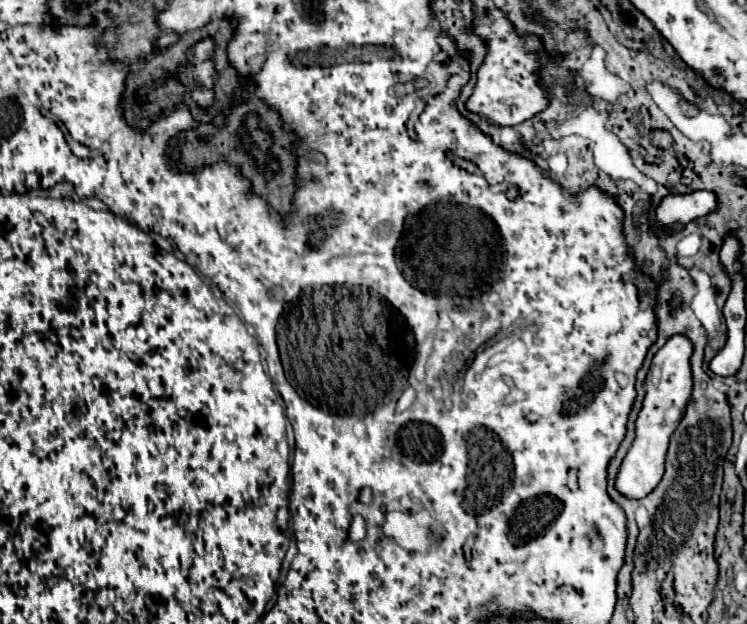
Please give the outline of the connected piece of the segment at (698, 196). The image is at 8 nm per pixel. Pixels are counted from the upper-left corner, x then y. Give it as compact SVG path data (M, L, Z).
M694 191L688 195L668 195L656 207L656 219L670 231L678 231L688 221L714 213L718 209L716 193Z

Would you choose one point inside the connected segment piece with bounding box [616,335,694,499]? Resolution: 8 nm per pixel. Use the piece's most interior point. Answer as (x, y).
(669, 384)

